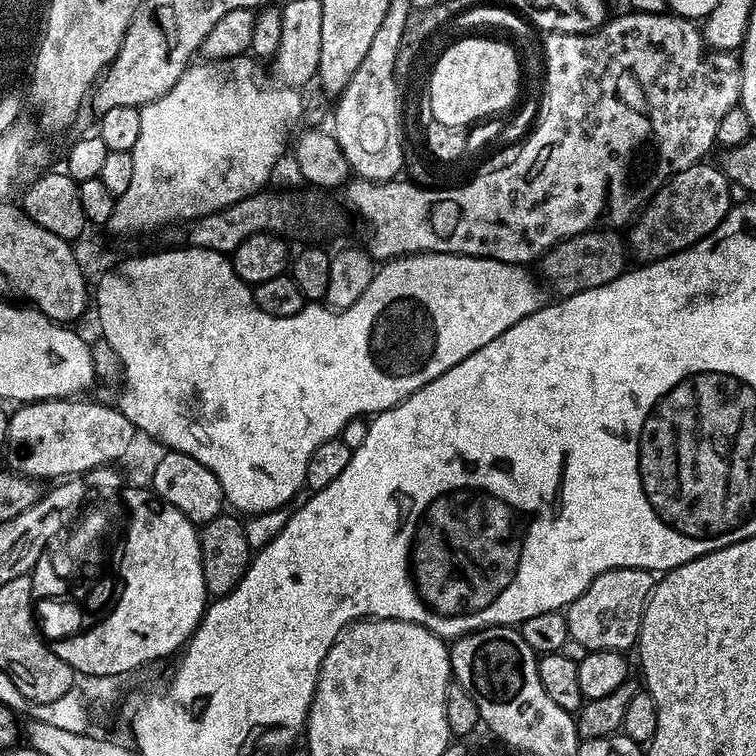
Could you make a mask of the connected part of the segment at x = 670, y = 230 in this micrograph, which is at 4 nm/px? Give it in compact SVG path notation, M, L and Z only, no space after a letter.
M708 163L695 164L673 176L635 217L632 233L627 233L626 240L631 251L641 256L641 261L662 260L676 252L683 252L709 236L733 208L733 185L724 175L723 167L716 165L715 168Z

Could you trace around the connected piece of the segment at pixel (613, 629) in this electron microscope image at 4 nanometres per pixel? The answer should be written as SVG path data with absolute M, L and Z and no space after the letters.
M615 568L598 574L566 609L570 639L582 642L589 652L624 652L631 644L633 647L640 639L642 618L653 587L653 573L646 568Z

